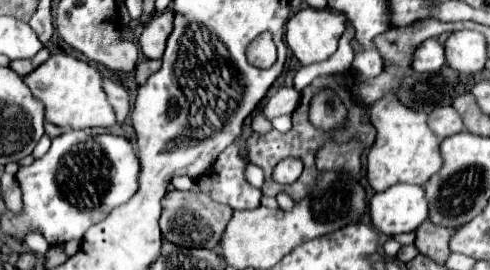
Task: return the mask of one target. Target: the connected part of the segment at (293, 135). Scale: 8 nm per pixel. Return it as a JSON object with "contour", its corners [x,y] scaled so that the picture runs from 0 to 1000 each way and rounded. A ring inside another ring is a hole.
{"contour":[[[649,285],[641,293],[629,322],[620,322],[612,344],[616,344],[616,367],[624,367],[624,389],[608,389],[596,422],[596,478],[588,493],[567,493],[563,478],[531,500],[531,493],[514,493],[506,507],[506,596],[535,619],[539,641],[543,641],[543,670],[539,670],[539,693],[535,693],[535,715],[539,722],[567,722],[571,707],[584,707],[596,737],[612,737],[620,715],[624,715],[624,693],[633,693],[633,678],[641,678],[641,648],[649,648],[649,626],[641,611],[641,567],[661,537],[665,522],[665,500],[657,478],[633,463],[633,441],[629,441],[629,411],[633,411],[633,359],[645,352],[649,330],[657,322],[678,322],[682,330],[682,307],[669,293],[669,285]],[[584,581],[612,581],[620,596],[620,633],[616,648],[608,656],[608,670],[600,670],[596,685],[571,685],[555,663],[555,633],[563,619],[567,596],[584,589]]]}

